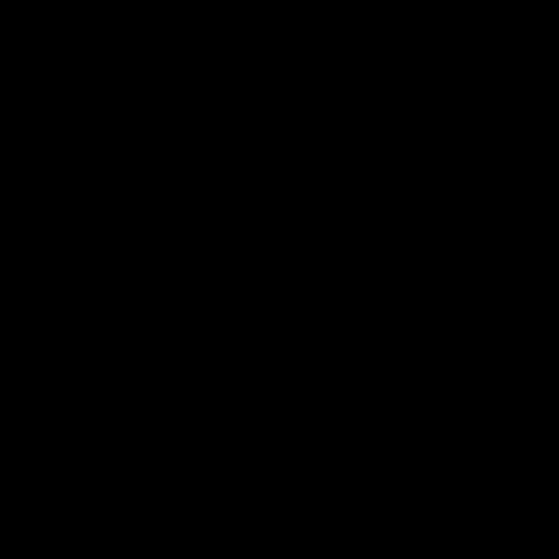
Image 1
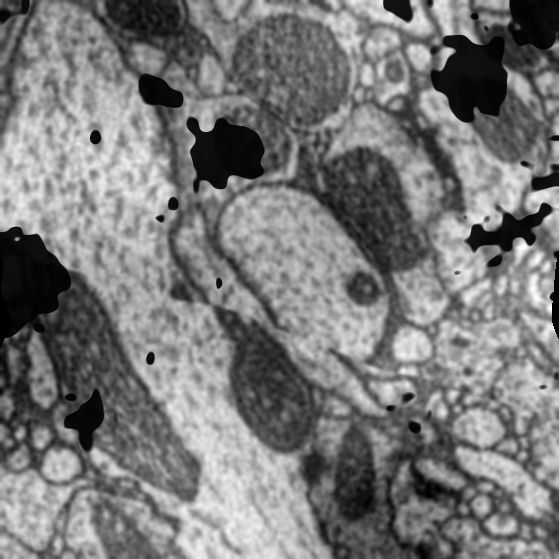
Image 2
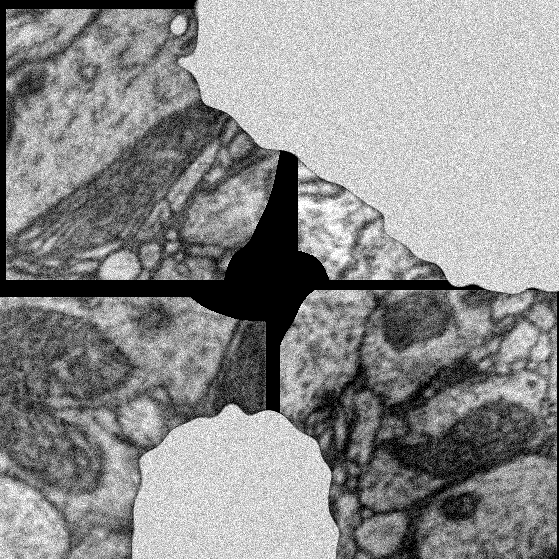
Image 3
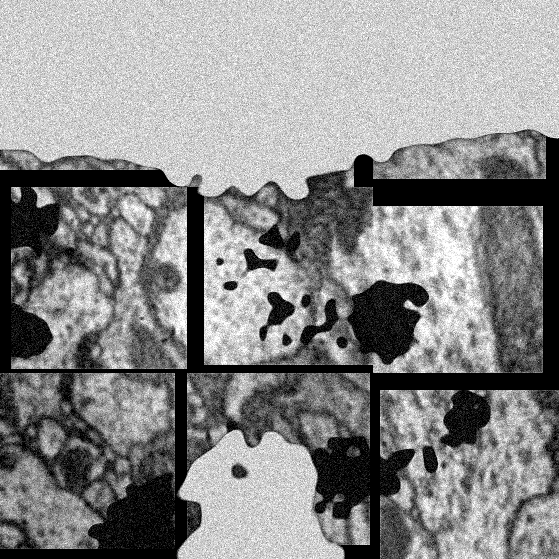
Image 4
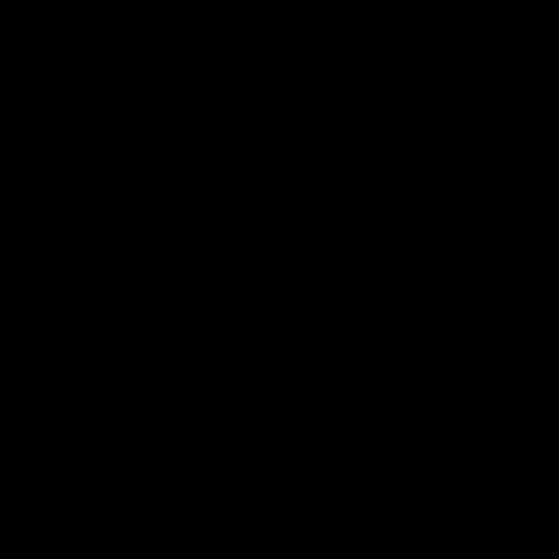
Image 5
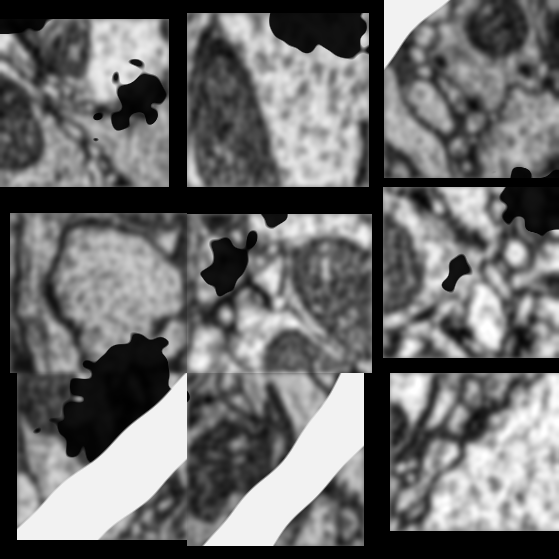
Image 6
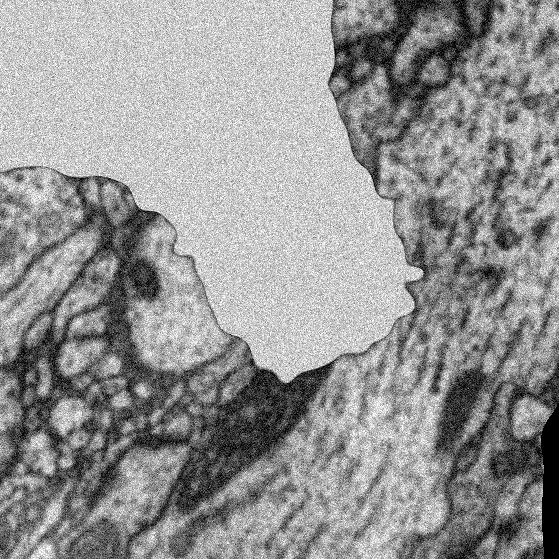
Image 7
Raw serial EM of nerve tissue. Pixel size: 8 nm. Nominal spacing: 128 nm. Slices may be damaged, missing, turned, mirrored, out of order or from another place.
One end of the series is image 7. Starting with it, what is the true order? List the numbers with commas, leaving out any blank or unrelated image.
7, 4, 2, 3, 6

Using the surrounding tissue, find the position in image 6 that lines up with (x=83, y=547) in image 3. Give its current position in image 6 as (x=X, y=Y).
(x=58, y=230)

